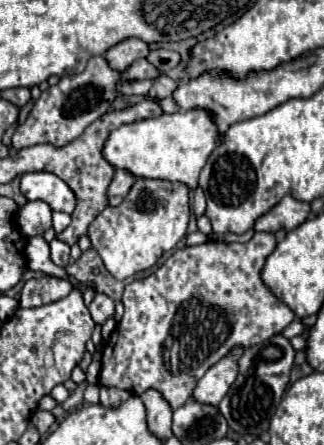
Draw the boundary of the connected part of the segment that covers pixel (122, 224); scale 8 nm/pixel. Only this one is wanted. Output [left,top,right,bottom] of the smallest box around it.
[87,179,189,281]

